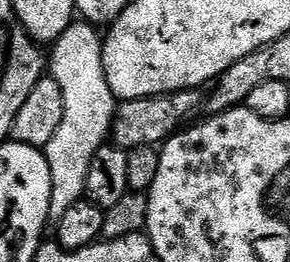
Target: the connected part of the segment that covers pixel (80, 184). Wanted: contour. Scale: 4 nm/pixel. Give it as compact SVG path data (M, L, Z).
M76 20L67 28L64 36L60 36L57 42L53 43L54 55L51 53L48 58L52 77L56 80L56 84L60 84L66 104L64 120L60 124L60 128L56 130L56 136L52 136L52 140L44 148L52 172L54 202L59 211L68 209L71 204L79 201L85 195L88 168L92 164L92 156L96 156L98 149L111 137L116 115L116 99L104 72L104 60L102 59L104 38L101 33L98 35L94 30L97 29L91 23L85 20Z

